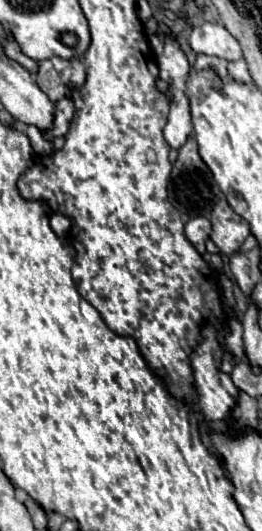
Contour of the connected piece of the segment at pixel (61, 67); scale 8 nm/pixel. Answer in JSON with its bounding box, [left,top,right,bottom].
[35,57,87,103]

